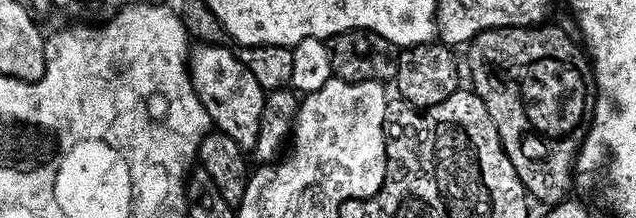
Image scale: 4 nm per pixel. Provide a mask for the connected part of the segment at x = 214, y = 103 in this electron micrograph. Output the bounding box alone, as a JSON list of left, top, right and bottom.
[189,44,265,152]

